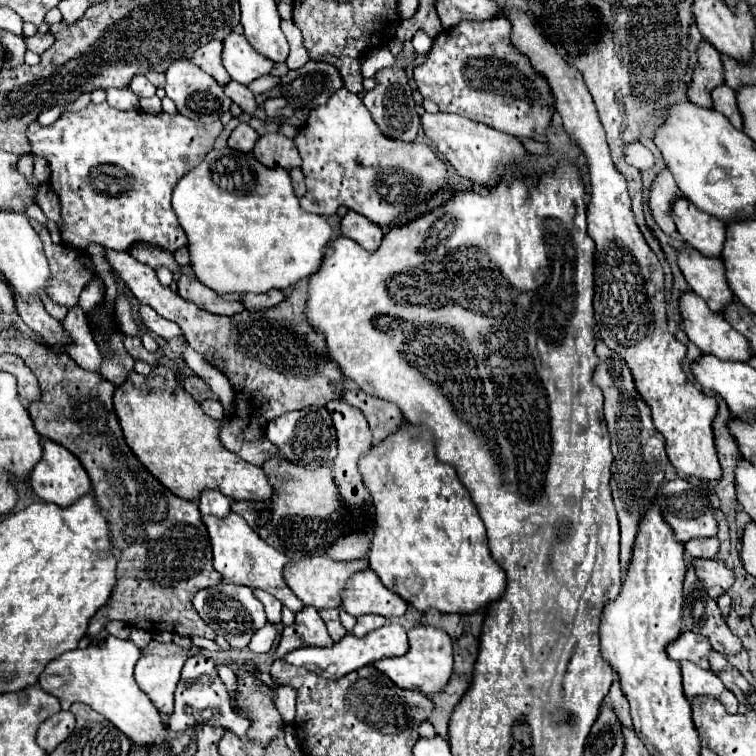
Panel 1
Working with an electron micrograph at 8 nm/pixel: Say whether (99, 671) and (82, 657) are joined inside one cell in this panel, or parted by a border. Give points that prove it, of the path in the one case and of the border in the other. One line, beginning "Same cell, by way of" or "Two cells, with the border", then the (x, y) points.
Same cell, by way of (90, 665)

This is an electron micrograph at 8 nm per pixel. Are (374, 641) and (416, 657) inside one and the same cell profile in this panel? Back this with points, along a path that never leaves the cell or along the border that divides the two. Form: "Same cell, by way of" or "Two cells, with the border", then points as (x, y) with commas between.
Two cells, with the border (372, 665), (372, 663), (376, 663), (377, 660), (389, 659), (390, 657), (394, 658), (404, 656), (409, 651), (408, 632)

